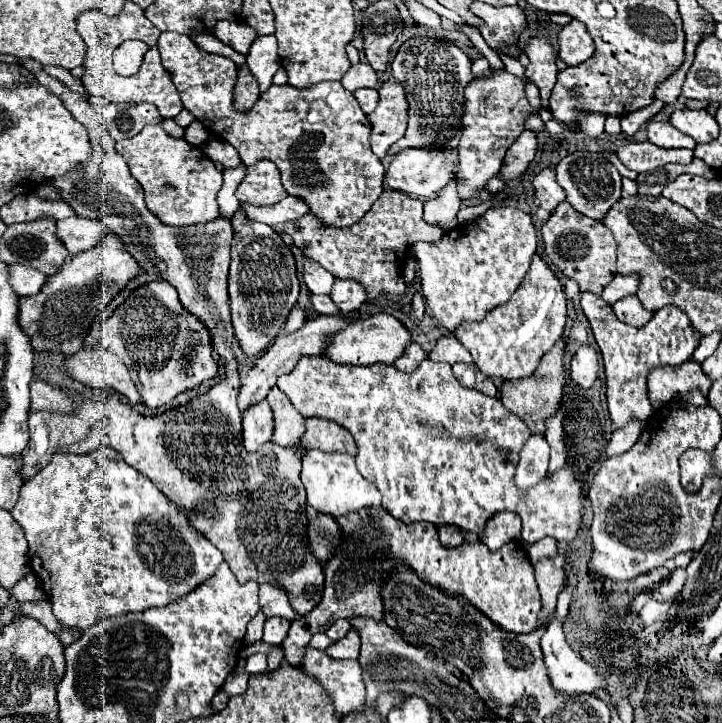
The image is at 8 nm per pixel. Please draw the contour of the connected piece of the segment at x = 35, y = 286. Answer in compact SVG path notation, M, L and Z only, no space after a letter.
M11 264L11 286L15 286L15 292L19 296L33 296L41 292L43 284L47 282L47 276L35 268L25 268L19 264Z

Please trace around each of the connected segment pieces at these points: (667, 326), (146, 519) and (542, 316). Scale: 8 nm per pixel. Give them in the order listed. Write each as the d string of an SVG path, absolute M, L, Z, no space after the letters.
M585 292L581 296L581 308L591 324L595 342L603 356L607 376L607 402L613 424L621 428L633 418L647 422L649 420L647 370L651 370L651 366L687 362L695 352L695 348L699 346L701 334L693 328L689 316L675 306L665 306L659 312L655 312L653 320L647 322L643 328L619 322L611 306L601 296L595 296L591 292Z
M109 446L83 456L55 454L39 474L25 480L11 516L25 532L31 568L43 584L55 618L69 628L87 630L103 618L165 606L211 578L223 562L223 554L191 526L177 504Z
M539 252L533 254L531 266L511 296L511 300L495 310L491 310L479 322L459 324L455 334L461 344L471 352L475 366L489 378L527 378L539 366L541 356L551 350L551 346L563 336L565 320L565 294L555 272L545 264Z

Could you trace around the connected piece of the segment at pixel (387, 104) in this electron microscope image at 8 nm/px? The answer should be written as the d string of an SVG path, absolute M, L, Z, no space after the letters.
M385 78L379 88L379 104L369 118L371 124L371 150L377 158L387 156L387 148L403 138L407 130L407 96L403 84L395 78Z

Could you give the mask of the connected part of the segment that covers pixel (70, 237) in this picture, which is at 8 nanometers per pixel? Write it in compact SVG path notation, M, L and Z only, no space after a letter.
M71 216L57 222L57 238L71 254L81 254L95 248L97 244L101 244L105 232L107 228L99 218Z

